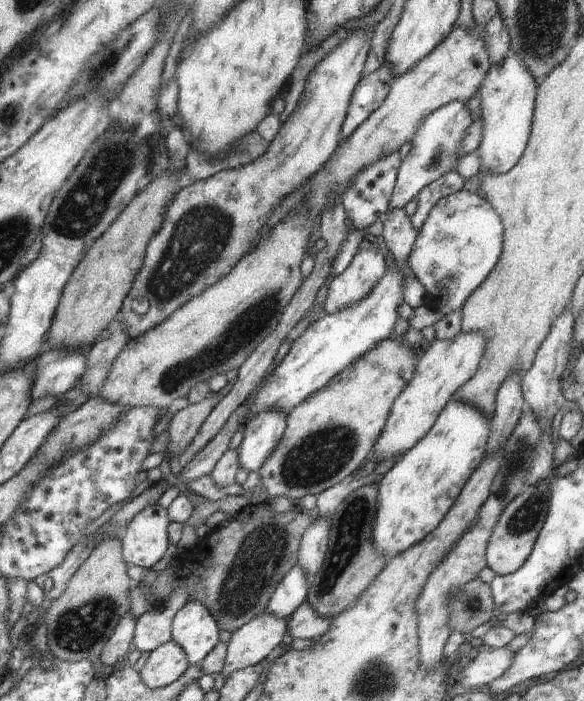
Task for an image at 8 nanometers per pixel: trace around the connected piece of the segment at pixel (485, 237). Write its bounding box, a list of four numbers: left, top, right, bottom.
[408,189,503,313]

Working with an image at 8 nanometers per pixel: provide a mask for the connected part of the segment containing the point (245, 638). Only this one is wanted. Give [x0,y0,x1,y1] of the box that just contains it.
[219,613,288,679]

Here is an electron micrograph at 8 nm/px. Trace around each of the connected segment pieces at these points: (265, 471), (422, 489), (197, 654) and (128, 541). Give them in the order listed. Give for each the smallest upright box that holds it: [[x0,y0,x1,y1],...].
[[258,339,419,500],[371,399,490,555],[171,601,219,665],[121,504,169,569]]

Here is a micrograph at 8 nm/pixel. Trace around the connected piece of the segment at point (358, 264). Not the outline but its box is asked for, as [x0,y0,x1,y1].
[322,243,387,315]

